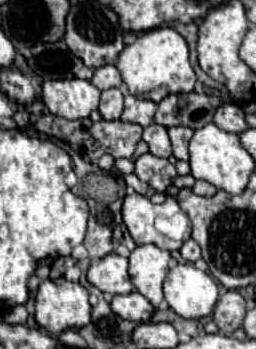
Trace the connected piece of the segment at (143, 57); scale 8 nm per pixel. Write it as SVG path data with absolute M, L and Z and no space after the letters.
M154 28L138 36L138 40L126 46L116 62L116 68L122 74L122 80L128 86L128 92L136 98L160 102L168 94L192 92L196 84L196 74L190 64L190 50L186 40L174 28Z

